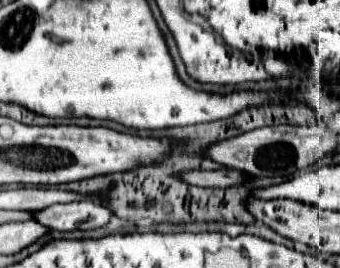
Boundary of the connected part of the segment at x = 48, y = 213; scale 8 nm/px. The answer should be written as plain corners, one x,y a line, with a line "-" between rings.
72,202
54,204
34,214
34,220
60,232
70,230
94,230
102,228
112,220
112,212
104,204
94,202

